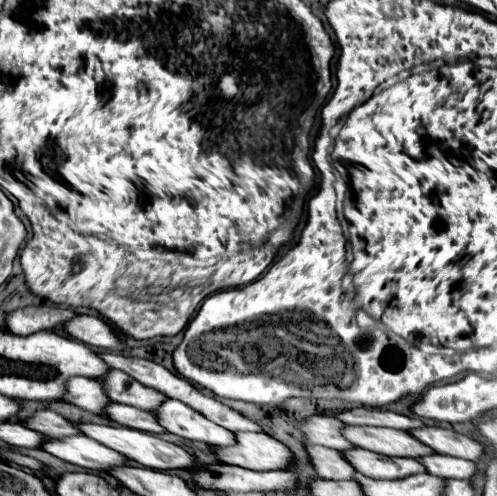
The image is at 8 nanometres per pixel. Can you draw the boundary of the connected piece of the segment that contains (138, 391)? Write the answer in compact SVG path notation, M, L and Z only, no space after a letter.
M114 370L112 376L108 376L108 384L102 384L102 386L106 388L108 396L114 402L136 406L140 410L154 412L168 400L168 396L164 396L162 392L148 388L144 384L138 384L138 380L134 380L132 376L120 370Z

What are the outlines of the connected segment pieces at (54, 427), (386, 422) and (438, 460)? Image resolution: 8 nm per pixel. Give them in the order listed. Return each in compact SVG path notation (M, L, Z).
M38 410L32 418L28 418L24 424L28 424L28 428L36 428L36 432L44 432L46 436L52 438L62 438L62 436L76 436L82 434L74 422L66 420L64 416L52 412L52 410Z
M354 408L342 414L334 414L346 424L356 424L356 426L386 426L386 428L395 428L398 430L414 430L424 428L426 424L418 418L410 418L404 414L388 412L388 410L374 410L374 408Z
M432 454L424 456L422 464L428 468L430 474L464 474L464 476L452 476L460 480L472 480L478 472L478 466L470 460L454 458L454 456L442 456L442 454Z

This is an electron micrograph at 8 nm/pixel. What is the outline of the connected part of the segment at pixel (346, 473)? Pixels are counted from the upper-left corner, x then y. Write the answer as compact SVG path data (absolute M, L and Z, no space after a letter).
M308 446L312 464L320 478L324 480L352 480L356 468L346 460L342 450L326 446Z

